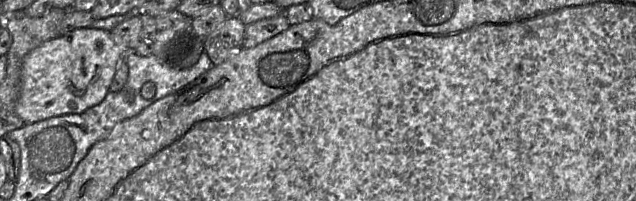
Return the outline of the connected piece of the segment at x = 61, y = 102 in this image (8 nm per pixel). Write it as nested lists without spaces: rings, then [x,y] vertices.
[[[95,28],[75,29],[67,34],[46,41],[26,55],[22,62],[20,93],[16,114],[26,124],[32,124],[55,116],[80,114],[101,103],[110,91],[118,63],[128,49],[115,42],[110,31]]]

